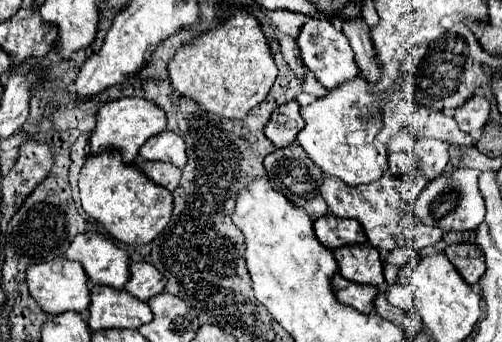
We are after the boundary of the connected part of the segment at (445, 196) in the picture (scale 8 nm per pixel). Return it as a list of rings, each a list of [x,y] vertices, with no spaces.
[[[460,168],[454,170],[452,174],[438,176],[436,180],[432,180],[414,204],[414,212],[420,218],[420,222],[424,222],[426,226],[438,226],[444,232],[450,230],[466,232],[478,228],[484,220],[484,198],[478,190],[478,176],[480,170]]]

